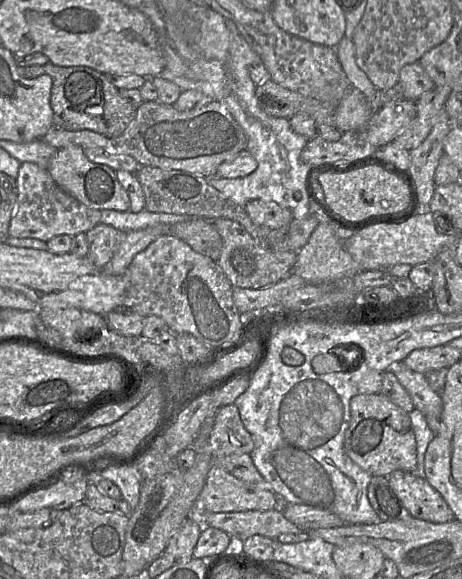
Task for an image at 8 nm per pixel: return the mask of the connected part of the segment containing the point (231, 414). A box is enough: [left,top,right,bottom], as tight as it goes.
[209,404,252,459]

